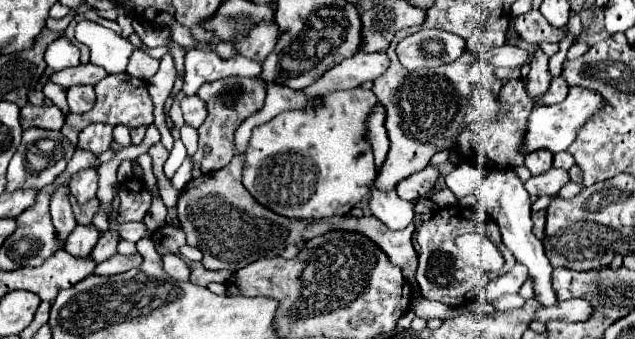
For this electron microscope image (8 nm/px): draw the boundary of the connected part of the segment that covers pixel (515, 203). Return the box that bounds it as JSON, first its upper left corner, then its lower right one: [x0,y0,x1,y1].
[472,169,556,306]

